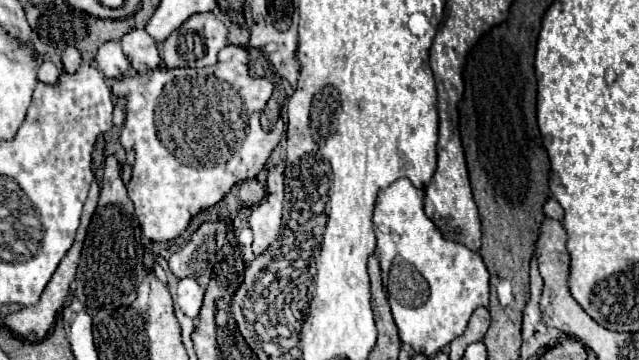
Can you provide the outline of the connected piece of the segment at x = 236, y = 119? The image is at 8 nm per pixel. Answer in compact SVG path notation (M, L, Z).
M233 44L221 48L215 66L153 68L145 74L133 74L115 80L111 92L115 98L125 100L127 118L121 132L121 146L135 152L133 178L127 190L135 204L139 226L151 242L177 240L187 230L195 214L219 204L235 184L257 178L285 132L283 122L277 122L275 130L271 132L261 128L259 114L273 94L273 84L265 78L251 78L247 52Z

